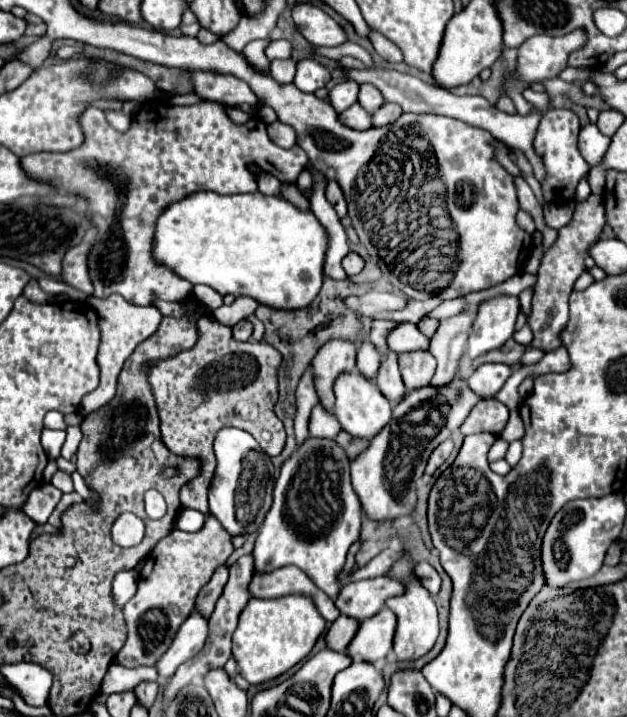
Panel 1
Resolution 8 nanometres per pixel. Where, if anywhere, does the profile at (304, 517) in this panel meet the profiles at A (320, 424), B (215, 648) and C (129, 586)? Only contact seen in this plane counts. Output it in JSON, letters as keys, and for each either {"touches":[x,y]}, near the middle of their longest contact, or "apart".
{"A":{"touches":[321,437]},"B":{"touches":[254,561]},"C":"apart"}

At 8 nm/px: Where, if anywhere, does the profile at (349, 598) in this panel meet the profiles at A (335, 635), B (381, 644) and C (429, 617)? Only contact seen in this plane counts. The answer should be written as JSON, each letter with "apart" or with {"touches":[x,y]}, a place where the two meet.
{"A":{"touches":[350,617]},"B":{"touches":[372,615]},"C":{"touches":[399,585]}}

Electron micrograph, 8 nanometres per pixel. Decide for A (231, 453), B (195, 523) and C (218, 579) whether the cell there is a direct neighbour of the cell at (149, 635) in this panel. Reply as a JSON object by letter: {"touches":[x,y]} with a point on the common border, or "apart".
{"A":{"touches":[221,523]},"B":{"touches":[191,532]},"C":{"touches":[206,583]}}

